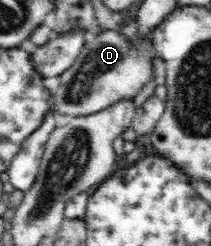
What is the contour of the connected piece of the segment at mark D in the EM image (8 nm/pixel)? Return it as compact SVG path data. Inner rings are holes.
M137 26L137 32L135 33L135 37L133 39L129 39L128 37L125 37L125 35L121 35L121 33L115 31L115 30L101 30L101 32L97 32L97 34L91 33L90 31L87 31L85 34L85 44L83 47L83 50L81 50L80 55L77 57L77 60L74 62L73 66L69 68L69 71L65 72L65 74L61 74L59 78L61 79L59 87L56 89L55 94L52 94L53 98L53 110L56 110L57 112L61 112L63 115L69 114L69 116L76 117L76 116L87 116L87 114L95 114L96 112L101 112L101 110L105 110L106 108L109 108L112 104L115 104L116 102L119 102L123 99L131 99L133 100L137 94L143 90L143 88L151 82L154 78L154 63L153 59L156 58L156 53L154 50L154 44L152 44L152 32L149 32L149 34L145 34L145 36L142 36L140 32L138 32L138 26Z

